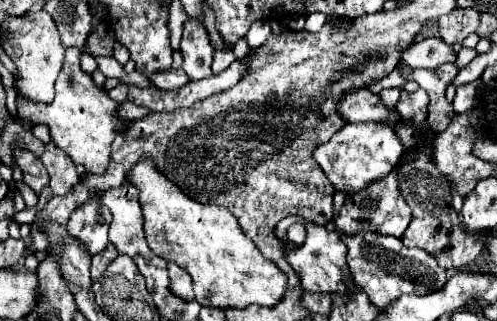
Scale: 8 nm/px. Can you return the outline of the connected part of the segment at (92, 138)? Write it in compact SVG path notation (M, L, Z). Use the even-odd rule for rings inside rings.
M68 47L64 65L60 71L58 81L56 81L56 97L54 97L52 103L32 103L30 99L20 99L20 95L18 95L16 107L18 107L18 115L22 119L28 119L32 123L44 123L44 125L48 125L50 127L50 133L52 133L52 141L62 151L66 151L76 165L82 163L88 173L104 173L106 171L106 167L110 163L110 145L112 145L112 139L114 139L114 131L124 121L120 121L120 119L116 119L116 115L112 115L112 113L116 113L118 103L112 101L106 91L98 89L94 85L92 77L80 69L80 49Z

